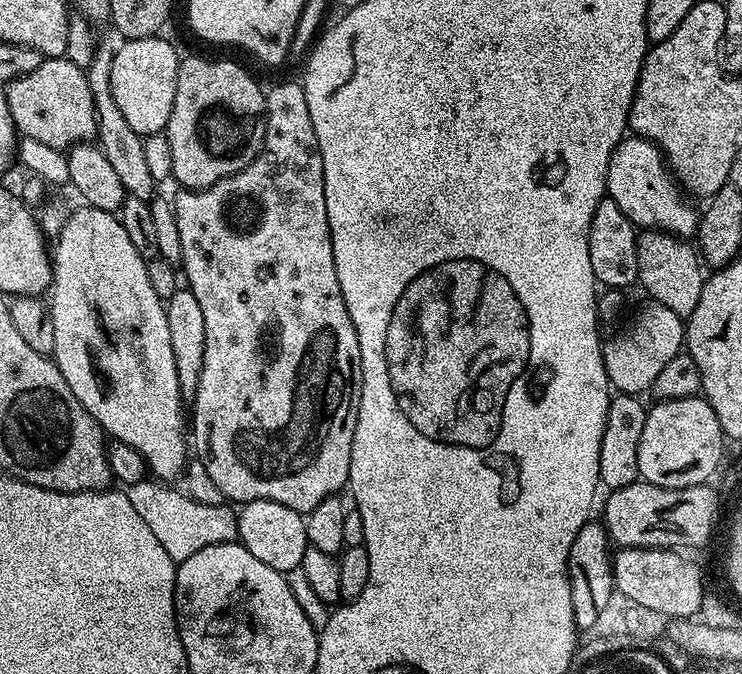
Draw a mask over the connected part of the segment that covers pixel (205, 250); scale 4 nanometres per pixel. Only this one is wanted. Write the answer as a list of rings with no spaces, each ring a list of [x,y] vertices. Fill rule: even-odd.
[[[303,83],[276,84],[266,92],[264,145],[262,150],[238,174],[214,182],[214,186],[199,190],[184,190],[175,197],[178,231],[182,242],[182,276],[186,286],[198,298],[202,318],[206,321],[206,354],[202,358],[202,378],[198,378],[196,397],[190,402],[190,436],[205,452],[199,457],[206,474],[218,485],[225,501],[237,500],[243,506],[252,500],[282,502],[290,510],[307,514],[326,498],[337,495],[348,482],[350,474],[350,450],[354,442],[354,426],[360,405],[360,347],[354,322],[346,310],[342,298],[342,286],[338,286],[338,270],[334,270],[334,246],[332,231],[326,214],[324,171],[318,151],[318,138],[310,122],[310,110],[306,110],[306,94]]]

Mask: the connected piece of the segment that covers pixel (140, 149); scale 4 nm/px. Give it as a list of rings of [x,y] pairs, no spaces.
[[[97,47],[94,58],[86,70],[90,82],[90,94],[94,98],[94,110],[96,111],[96,135],[94,140],[102,150],[102,154],[106,154],[111,168],[118,173],[118,178],[122,181],[125,193],[134,198],[150,201],[157,191],[155,188],[158,188],[158,181],[154,178],[154,174],[150,174],[146,157],[144,157],[144,137],[138,135],[126,123],[126,118],[122,115],[118,102],[114,102],[114,90],[110,90],[112,53],[113,49],[111,47]]]

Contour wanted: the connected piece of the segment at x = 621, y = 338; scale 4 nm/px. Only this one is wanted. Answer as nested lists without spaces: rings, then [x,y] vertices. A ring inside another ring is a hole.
[[[659,306],[651,307],[642,309],[613,340],[605,339],[602,344],[604,365],[611,387],[624,394],[640,394],[643,393],[643,388],[644,391],[651,389],[652,380],[658,378],[658,370],[663,370],[666,367],[666,362],[670,362],[670,358],[674,358],[677,351],[683,349],[686,344],[685,321],[676,316],[674,310]]]

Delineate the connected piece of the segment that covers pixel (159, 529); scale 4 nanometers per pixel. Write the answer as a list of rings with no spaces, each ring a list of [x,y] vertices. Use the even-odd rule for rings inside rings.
[[[145,478],[127,485],[130,506],[138,513],[138,518],[146,522],[146,526],[158,538],[165,548],[166,554],[177,562],[190,558],[190,554],[198,554],[198,550],[206,550],[206,546],[233,543],[238,537],[237,513],[231,512],[227,503],[220,505],[203,505],[192,499],[183,491],[175,492],[172,486]]]

